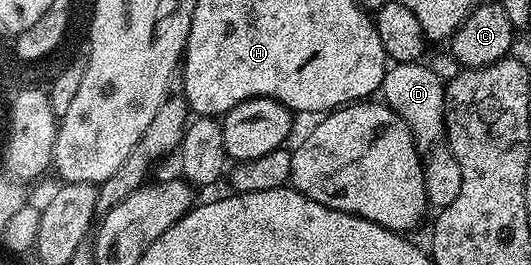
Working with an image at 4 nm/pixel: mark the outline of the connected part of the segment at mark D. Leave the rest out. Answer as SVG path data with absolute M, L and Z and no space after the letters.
M397 62L387 69L380 94L386 105L405 120L419 151L426 152L423 157L423 170L427 203L436 210L450 207L456 197L460 196L463 177L450 150L441 145L445 141L445 81L436 71L424 65L424 62Z

